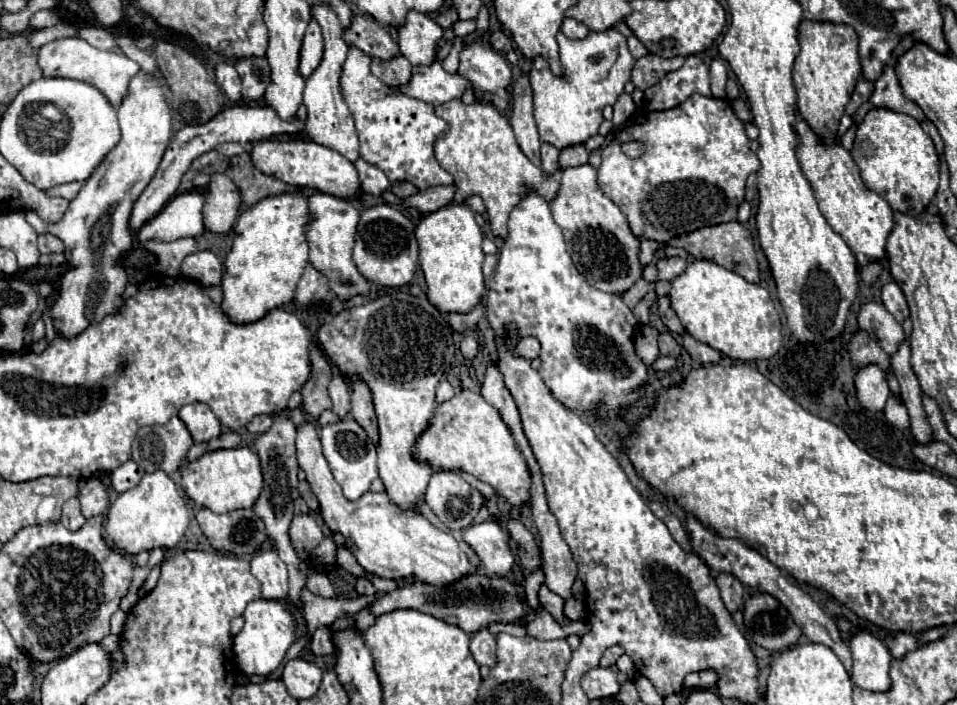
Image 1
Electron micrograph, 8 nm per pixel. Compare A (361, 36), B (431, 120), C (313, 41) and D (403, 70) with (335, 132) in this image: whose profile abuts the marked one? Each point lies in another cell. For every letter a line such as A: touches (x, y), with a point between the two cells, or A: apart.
A: touches (344, 38)
B: touches (345, 102)
C: touches (323, 45)
D: apart

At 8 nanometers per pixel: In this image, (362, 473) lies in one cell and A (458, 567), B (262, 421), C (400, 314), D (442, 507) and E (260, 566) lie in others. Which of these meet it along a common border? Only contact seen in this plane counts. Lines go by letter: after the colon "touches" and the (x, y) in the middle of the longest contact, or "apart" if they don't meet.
A: touches (332, 472)
B: apart
C: touches (376, 460)
D: apart
E: apart

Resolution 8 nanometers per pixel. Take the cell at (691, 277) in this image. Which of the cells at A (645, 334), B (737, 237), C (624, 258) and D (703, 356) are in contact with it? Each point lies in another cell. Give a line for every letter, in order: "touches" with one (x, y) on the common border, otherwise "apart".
A: apart
B: touches (729, 270)
C: apart
D: touches (705, 342)

